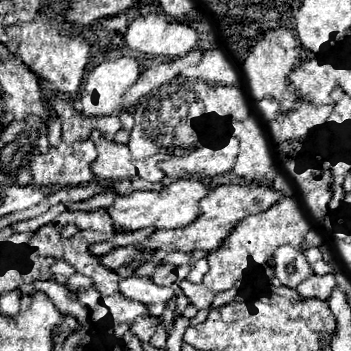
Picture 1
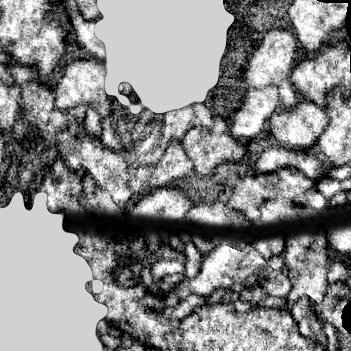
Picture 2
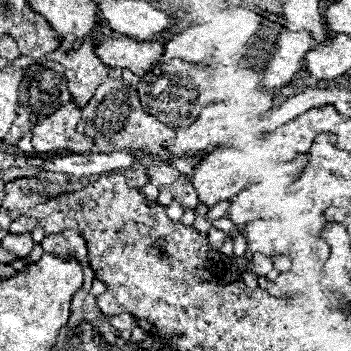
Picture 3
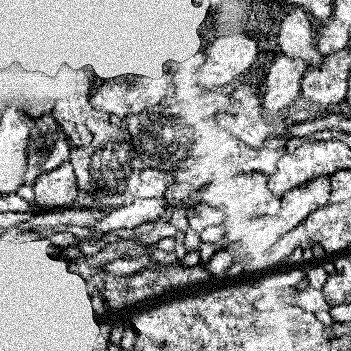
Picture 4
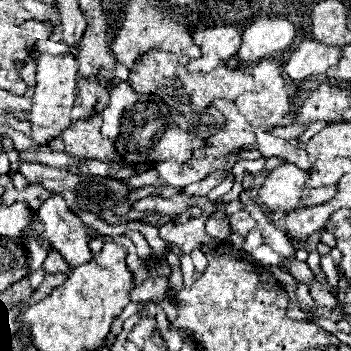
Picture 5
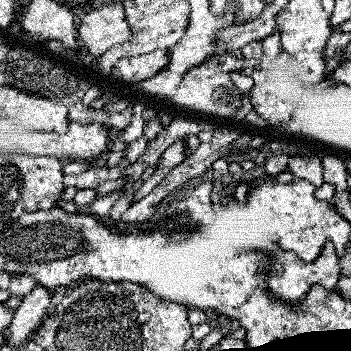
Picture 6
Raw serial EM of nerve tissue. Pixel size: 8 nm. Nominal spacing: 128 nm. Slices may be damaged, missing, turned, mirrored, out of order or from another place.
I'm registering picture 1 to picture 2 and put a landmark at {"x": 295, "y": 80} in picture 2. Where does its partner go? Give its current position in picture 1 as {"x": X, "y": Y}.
{"x": 302, "y": 71}

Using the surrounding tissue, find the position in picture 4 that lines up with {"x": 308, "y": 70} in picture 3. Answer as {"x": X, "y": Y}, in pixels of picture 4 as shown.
{"x": 298, "y": 106}

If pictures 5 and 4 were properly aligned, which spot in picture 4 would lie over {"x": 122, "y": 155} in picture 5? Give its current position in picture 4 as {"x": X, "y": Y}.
{"x": 95, "y": 189}

